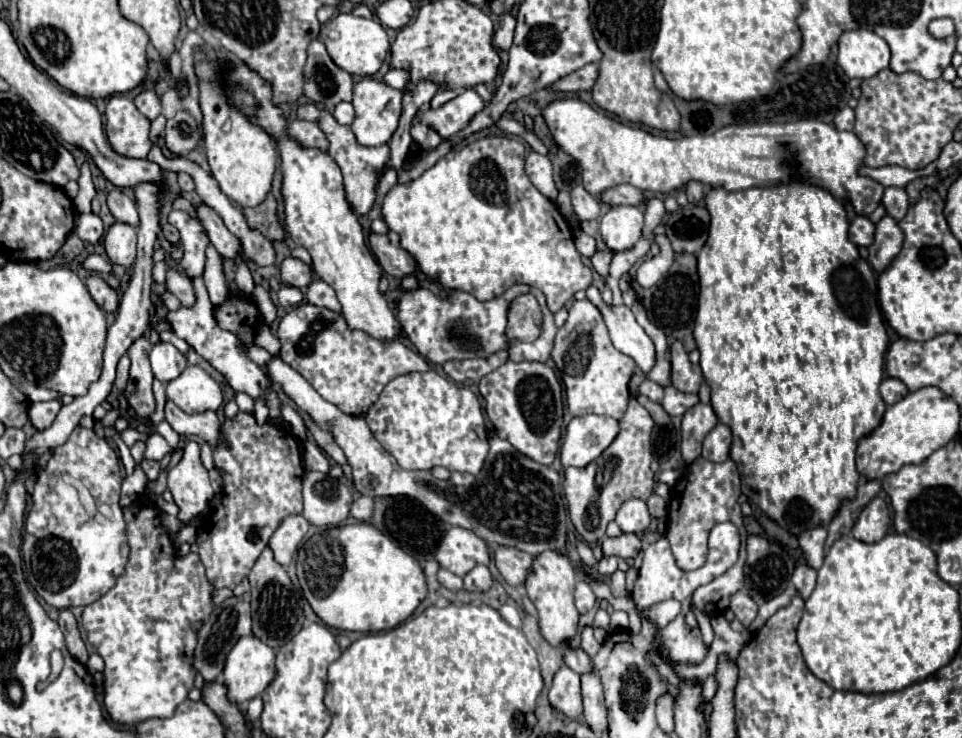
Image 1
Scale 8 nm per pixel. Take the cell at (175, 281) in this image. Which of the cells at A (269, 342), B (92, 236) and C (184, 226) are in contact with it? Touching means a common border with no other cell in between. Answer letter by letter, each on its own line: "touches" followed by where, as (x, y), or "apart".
A: apart
B: apart
C: touches (183, 273)

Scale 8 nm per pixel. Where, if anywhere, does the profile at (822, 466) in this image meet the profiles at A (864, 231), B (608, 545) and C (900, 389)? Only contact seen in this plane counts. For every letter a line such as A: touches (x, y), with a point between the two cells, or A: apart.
A: touches (849, 239)
B: apart
C: touches (879, 392)

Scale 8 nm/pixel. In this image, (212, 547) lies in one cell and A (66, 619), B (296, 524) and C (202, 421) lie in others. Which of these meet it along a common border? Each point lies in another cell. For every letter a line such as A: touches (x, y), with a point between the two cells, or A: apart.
A: apart
B: touches (279, 523)
C: touches (221, 437)

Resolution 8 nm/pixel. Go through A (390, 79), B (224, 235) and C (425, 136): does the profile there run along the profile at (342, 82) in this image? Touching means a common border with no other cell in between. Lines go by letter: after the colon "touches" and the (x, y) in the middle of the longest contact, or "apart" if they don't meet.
A: apart
B: apart
C: apart

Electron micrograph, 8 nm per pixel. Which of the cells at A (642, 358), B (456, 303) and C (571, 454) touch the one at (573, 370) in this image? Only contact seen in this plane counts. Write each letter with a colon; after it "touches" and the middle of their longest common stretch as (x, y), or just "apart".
A: touches (609, 333)
B: touches (553, 345)
C: touches (595, 414)

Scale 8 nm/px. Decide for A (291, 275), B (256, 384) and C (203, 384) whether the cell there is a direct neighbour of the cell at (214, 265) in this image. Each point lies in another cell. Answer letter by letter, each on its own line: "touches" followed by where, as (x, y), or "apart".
A: apart
B: touches (207, 291)
C: apart

